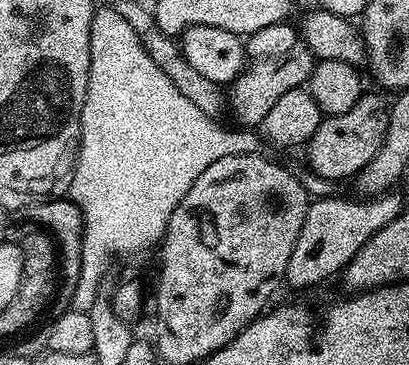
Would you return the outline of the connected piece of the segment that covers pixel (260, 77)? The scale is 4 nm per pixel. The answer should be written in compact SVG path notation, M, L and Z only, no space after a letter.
M289 22L271 24L271 28L259 28L259 32L248 35L245 45L245 57L247 59L243 71L231 83L227 90L227 106L234 110L242 118L244 125L249 128L257 128L264 123L267 112L279 101L279 96L292 90L300 90L308 83L315 65L315 59L309 45L301 39L298 27Z

